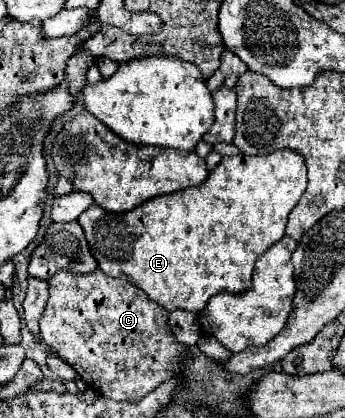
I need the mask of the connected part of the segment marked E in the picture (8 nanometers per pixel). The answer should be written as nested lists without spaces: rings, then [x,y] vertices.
[[[282,149],[270,155],[238,153],[234,157],[222,157],[222,161],[210,171],[208,179],[196,187],[172,195],[160,195],[126,213],[108,213],[106,209],[92,205],[78,217],[78,223],[82,225],[92,255],[104,273],[132,281],[168,311],[186,309],[198,313],[210,297],[222,291],[244,293],[252,285],[256,259],[286,235],[288,215],[300,201],[304,189],[306,163],[298,151]]]

